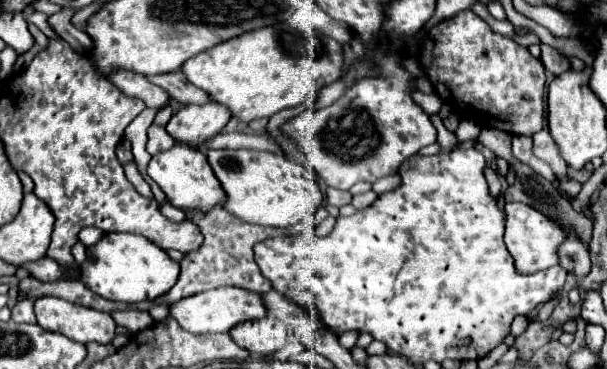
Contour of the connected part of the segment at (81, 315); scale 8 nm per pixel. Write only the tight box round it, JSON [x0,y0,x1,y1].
[34,298,116,344]

